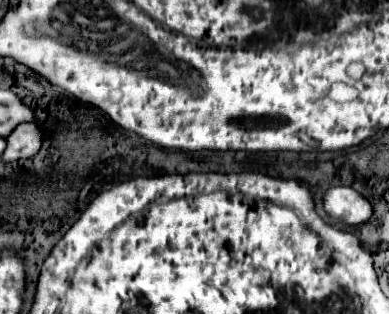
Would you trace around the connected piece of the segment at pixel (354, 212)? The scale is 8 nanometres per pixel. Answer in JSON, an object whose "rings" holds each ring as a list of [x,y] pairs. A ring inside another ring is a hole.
{"rings":[[[330,187],[324,195],[324,209],[342,225],[360,225],[372,217],[372,205],[352,187]]]}

